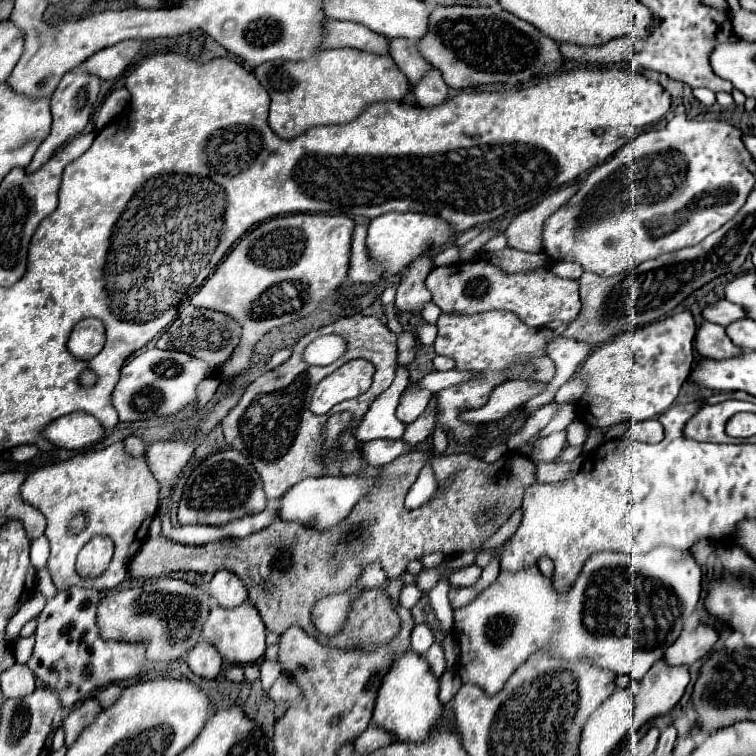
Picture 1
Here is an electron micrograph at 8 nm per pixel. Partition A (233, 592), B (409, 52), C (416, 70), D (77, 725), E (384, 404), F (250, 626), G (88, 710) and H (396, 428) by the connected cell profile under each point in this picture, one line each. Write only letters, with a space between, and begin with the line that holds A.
A
B C
D G
E H
F

